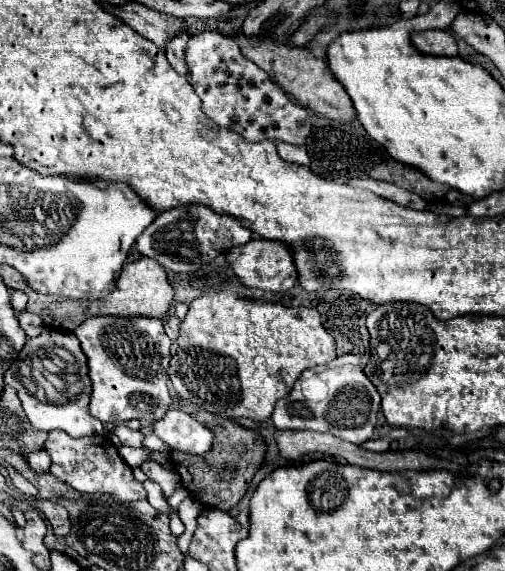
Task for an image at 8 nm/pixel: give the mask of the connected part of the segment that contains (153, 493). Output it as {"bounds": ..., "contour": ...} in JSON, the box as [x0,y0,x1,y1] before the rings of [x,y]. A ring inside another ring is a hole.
{"bounds":[143,479,169,513],"contour":[[[145,479],[145,481],[143,481],[143,487],[145,487],[145,491],[147,491],[147,501],[149,501],[155,509],[167,513],[169,509],[167,509],[167,503],[165,503],[165,499],[163,499],[161,487],[159,487],[157,483],[153,483],[151,479]]]}

